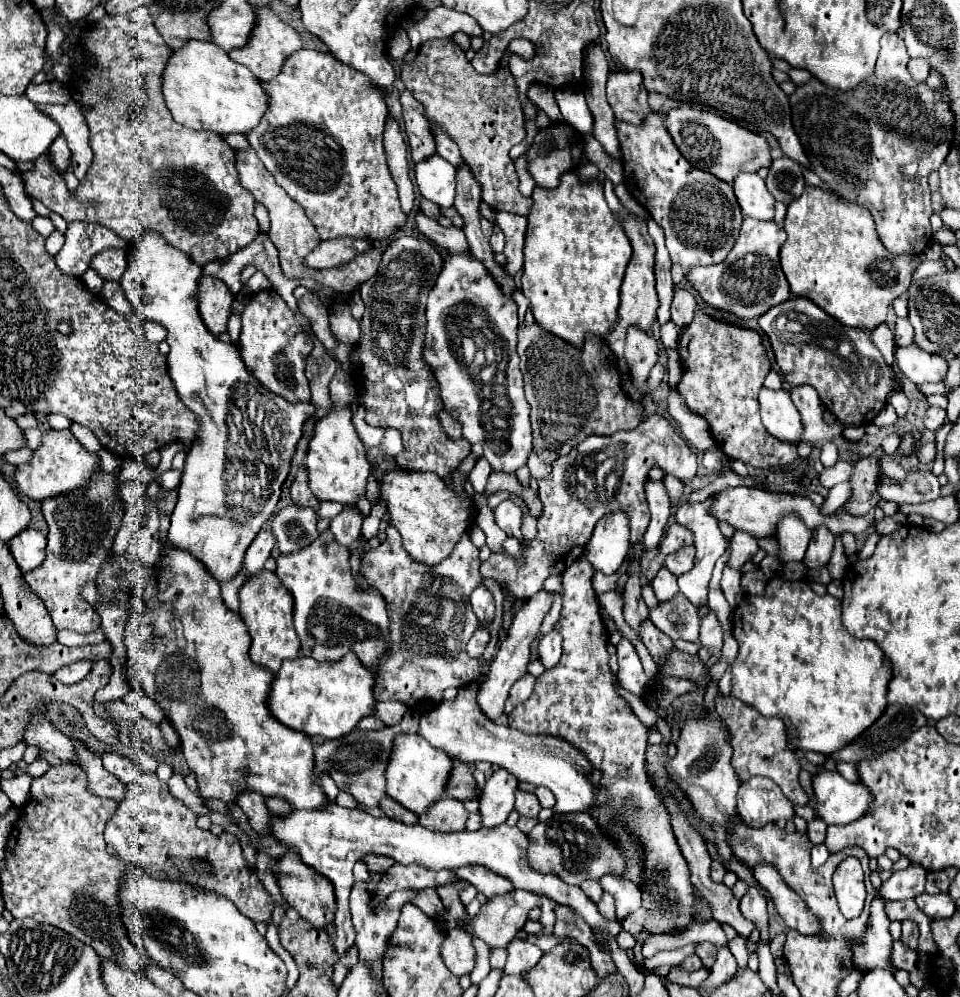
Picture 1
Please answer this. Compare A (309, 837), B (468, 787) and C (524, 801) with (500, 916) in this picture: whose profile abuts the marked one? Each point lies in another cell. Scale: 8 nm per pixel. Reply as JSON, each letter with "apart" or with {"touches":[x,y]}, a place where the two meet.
{"A":{"touches":[529,890]},"B":"apart","C":"apart"}

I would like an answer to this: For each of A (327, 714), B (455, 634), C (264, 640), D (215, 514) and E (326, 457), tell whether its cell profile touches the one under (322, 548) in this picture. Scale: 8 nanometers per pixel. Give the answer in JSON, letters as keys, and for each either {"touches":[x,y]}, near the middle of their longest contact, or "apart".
{"A":{"touches":[341,658]},"B":{"touches":[389,626]},"C":{"touches":[292,611]},"D":"apart","E":"apart"}

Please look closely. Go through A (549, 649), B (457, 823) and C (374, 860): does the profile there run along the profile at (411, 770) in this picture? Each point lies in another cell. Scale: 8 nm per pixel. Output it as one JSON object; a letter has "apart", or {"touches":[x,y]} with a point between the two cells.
{"A":"apart","B":{"touches":[433,804]},"C":"apart"}

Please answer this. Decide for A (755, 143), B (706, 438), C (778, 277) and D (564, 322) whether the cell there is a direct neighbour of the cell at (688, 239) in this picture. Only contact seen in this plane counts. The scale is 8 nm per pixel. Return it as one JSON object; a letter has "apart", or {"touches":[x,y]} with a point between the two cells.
{"A":{"touches":[687,160]},"B":"apart","C":{"touches":[728,253]},"D":"apart"}

